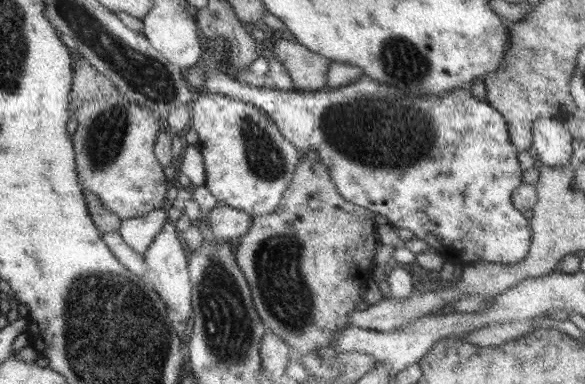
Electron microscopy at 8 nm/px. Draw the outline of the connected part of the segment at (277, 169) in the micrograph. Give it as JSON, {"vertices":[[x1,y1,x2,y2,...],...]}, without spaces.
{"vertices":[[196,92,189,104,189,125,197,133,196,148,203,157,204,187,217,204,242,211,249,219,276,212,295,172,299,151,283,139,264,112,223,95]]}

